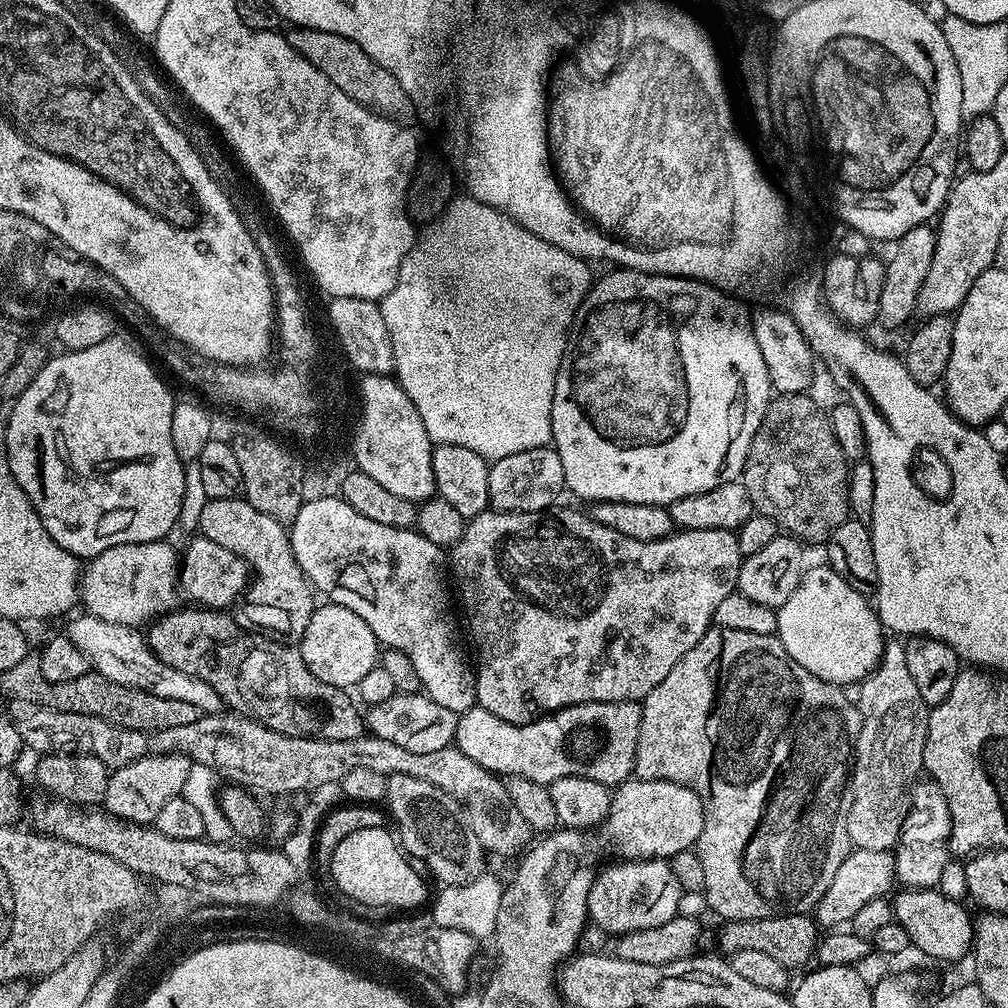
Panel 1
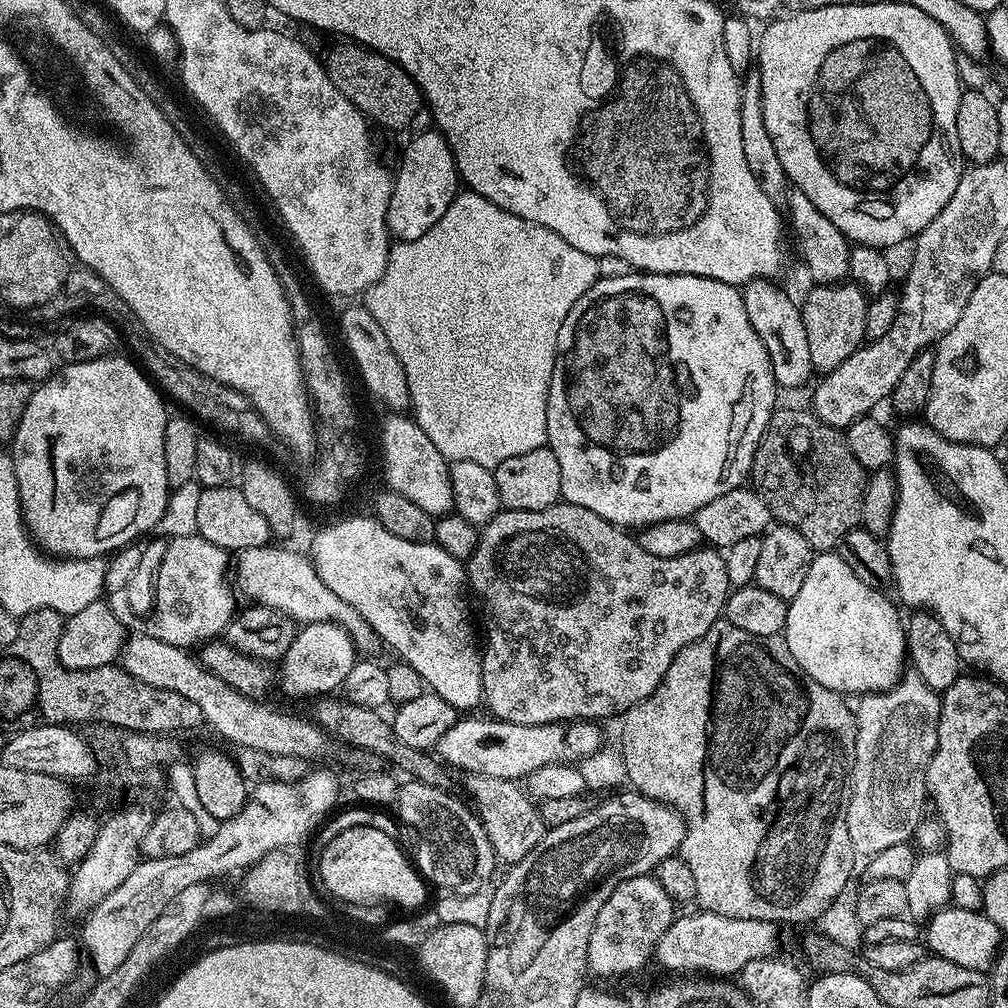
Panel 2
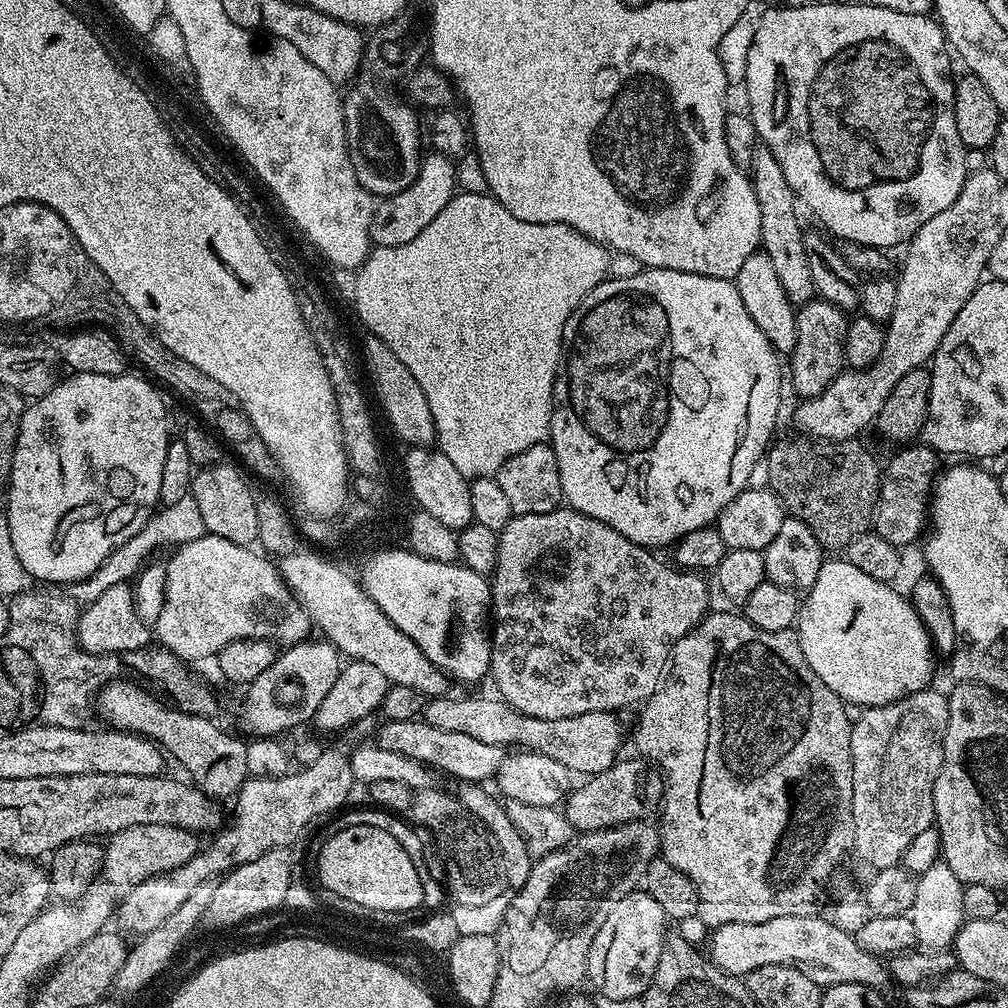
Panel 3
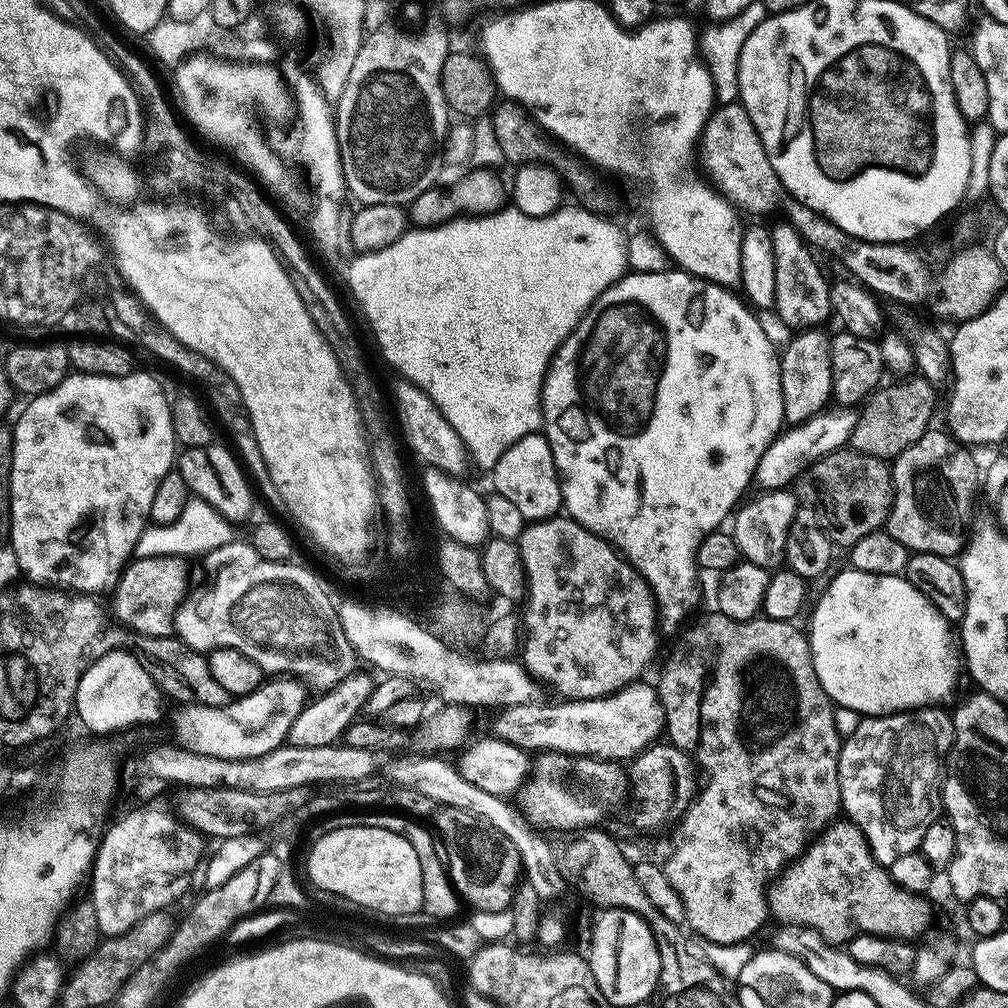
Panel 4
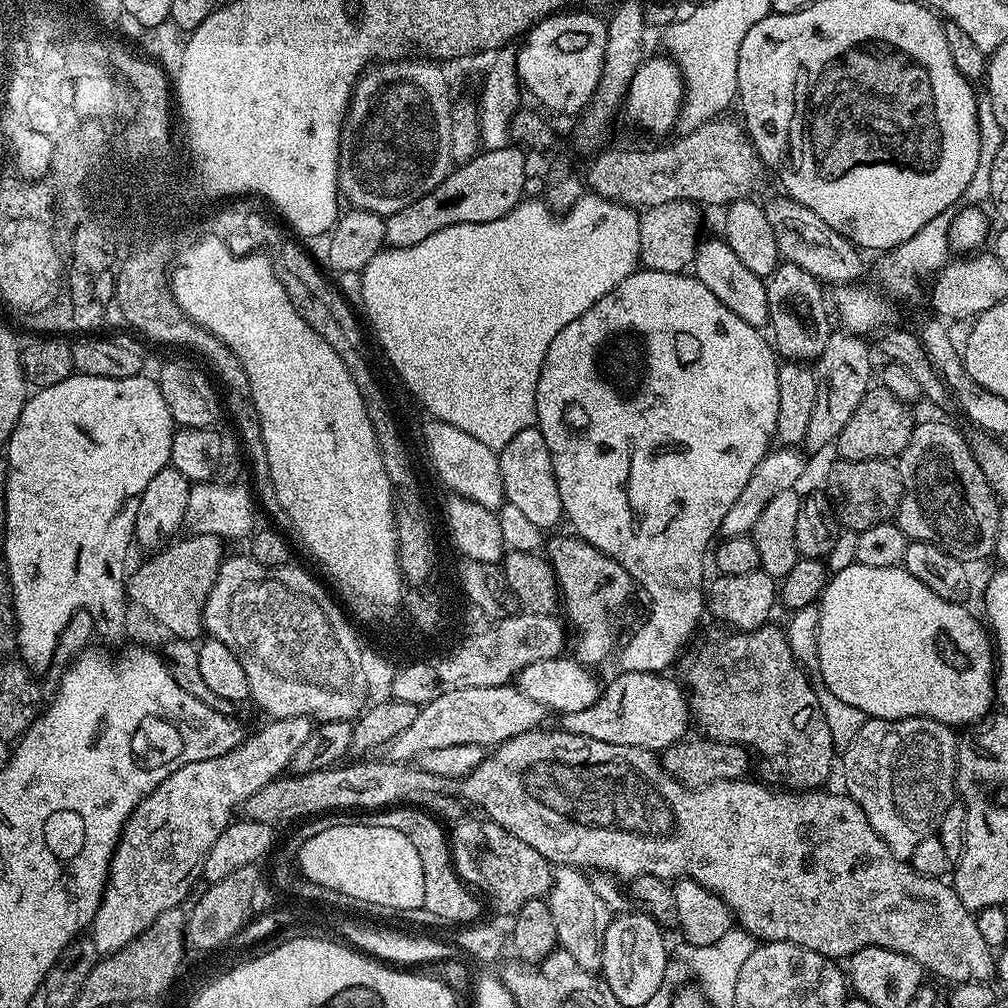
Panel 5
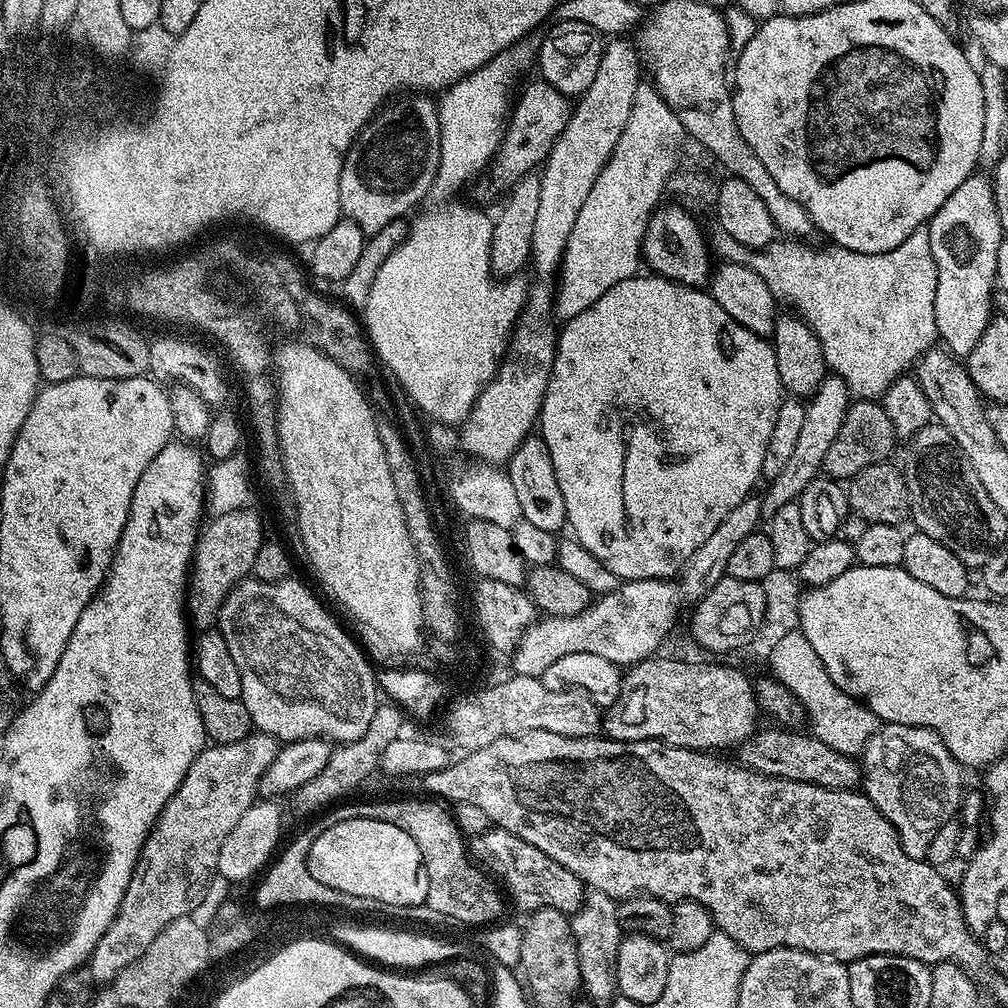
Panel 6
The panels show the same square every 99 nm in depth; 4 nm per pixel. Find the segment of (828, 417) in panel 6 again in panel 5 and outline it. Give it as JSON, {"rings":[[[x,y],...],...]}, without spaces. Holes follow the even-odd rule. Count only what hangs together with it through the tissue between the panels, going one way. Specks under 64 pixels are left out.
{"rings":[[[846,330],[833,331],[830,342],[826,342],[826,350],[814,361],[814,371],[818,382],[818,402],[814,402],[814,414],[810,418],[810,426],[806,429],[803,447],[809,453],[820,452],[824,447],[835,445],[838,434],[842,434],[842,426],[850,422],[854,410],[866,398],[868,389],[874,384],[874,368],[872,372],[872,356],[870,344],[861,335],[851,334]]]}

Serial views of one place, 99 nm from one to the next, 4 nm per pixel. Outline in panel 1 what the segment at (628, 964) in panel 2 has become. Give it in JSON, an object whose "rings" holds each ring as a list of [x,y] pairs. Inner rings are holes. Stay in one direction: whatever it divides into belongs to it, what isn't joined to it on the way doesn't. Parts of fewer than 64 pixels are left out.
{"rings":[[[632,860],[601,867],[596,873],[596,881],[590,890],[588,899],[588,914],[591,923],[601,933],[613,932],[613,937],[619,938],[627,932],[641,932],[650,930],[654,926],[662,926],[670,922],[681,911],[680,896],[682,889],[678,878],[674,878],[674,870],[668,860]]]}

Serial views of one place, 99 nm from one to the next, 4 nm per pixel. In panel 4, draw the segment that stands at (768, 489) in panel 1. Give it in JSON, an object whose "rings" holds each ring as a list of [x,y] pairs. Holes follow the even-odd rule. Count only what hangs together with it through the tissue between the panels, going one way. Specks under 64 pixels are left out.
{"rings":[[[845,446],[836,452],[826,454],[821,460],[815,460],[806,473],[808,484],[816,495],[814,501],[822,523],[833,545],[851,549],[858,538],[866,538],[866,534],[881,531],[888,523],[888,515],[892,509],[892,470],[887,460],[879,460],[870,454],[856,452],[851,446]]]}

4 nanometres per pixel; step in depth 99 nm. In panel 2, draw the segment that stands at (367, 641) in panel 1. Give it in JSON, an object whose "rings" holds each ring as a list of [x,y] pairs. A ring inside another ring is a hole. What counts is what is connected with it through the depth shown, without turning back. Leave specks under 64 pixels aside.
{"rings":[[[305,624],[297,631],[290,650],[286,650],[282,661],[284,673],[279,673],[278,688],[288,696],[312,696],[324,698],[343,685],[346,674],[356,665],[358,649],[352,636],[338,624]]]}

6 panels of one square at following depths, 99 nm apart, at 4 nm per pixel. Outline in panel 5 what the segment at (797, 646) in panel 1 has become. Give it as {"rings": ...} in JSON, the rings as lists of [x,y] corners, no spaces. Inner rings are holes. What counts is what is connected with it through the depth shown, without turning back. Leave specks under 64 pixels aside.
{"rings":[[[858,563],[852,564],[829,579],[824,588],[824,595],[818,601],[818,607],[820,609],[818,673],[820,672],[821,678],[824,679],[823,687],[829,688],[835,696],[842,698],[842,702],[850,702],[850,706],[858,706],[864,711],[865,717],[873,720],[901,720],[911,716],[925,716],[947,724],[953,730],[960,730],[965,726],[979,725],[993,711],[991,708],[992,704],[994,708],[994,641],[985,621],[979,615],[976,617],[964,604],[952,604],[946,598],[938,598],[938,594],[934,594],[930,586],[922,586],[922,582],[918,582],[918,578],[914,578],[914,574],[907,572],[903,566],[875,568]]]}

